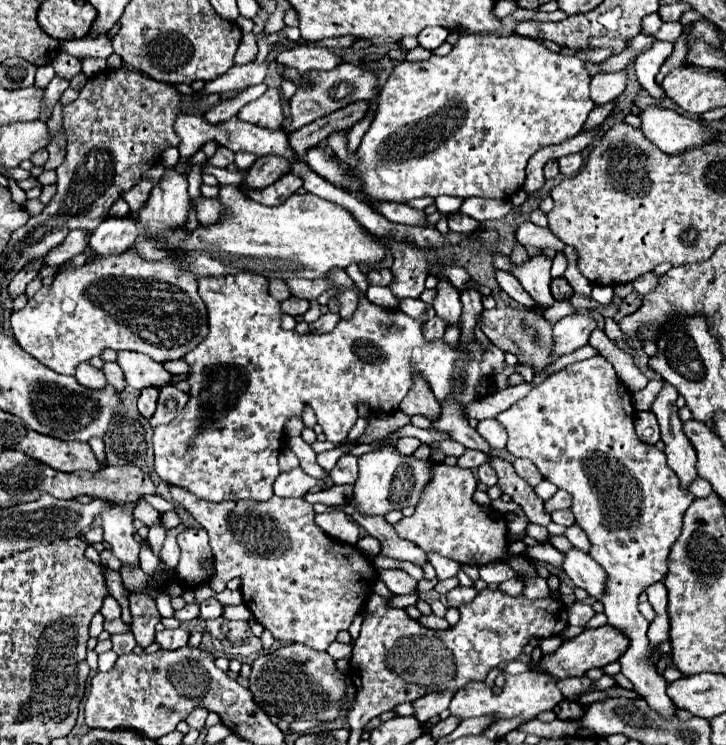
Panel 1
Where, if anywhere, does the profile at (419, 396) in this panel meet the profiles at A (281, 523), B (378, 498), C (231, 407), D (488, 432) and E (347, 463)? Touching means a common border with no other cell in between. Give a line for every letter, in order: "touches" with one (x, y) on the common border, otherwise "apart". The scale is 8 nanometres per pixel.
A: apart
B: apart
C: touches (427, 385)
D: apart
E: apart

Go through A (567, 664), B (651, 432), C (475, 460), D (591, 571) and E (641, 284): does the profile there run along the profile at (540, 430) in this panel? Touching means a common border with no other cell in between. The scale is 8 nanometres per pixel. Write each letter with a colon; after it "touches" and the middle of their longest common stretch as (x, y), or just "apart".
A: touches (622, 634)
B: touches (637, 434)
C: apart
D: touches (603, 571)
E: apart

